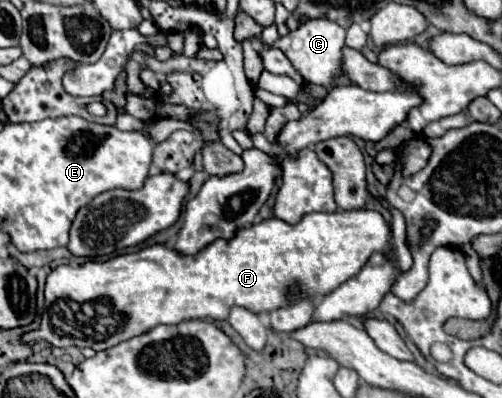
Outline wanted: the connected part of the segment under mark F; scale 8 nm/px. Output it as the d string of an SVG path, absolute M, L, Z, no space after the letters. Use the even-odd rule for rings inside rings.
M344 210L344 212L320 212L306 214L296 226L290 226L278 218L264 220L260 224L252 224L248 228L240 228L234 240L214 240L202 252L194 256L182 256L174 250L164 248L162 244L150 246L132 254L116 256L108 262L86 262L82 266L58 266L46 284L46 302L50 302L48 310L42 316L42 326L36 332L24 334L24 342L34 344L44 338L52 346L78 346L78 348L94 348L96 352L116 346L124 340L140 336L160 324L180 324L184 320L226 320L232 306L242 306L254 314L272 312L276 308L290 306L294 302L292 286L298 284L298 298L314 298L324 296L338 288L348 278L356 276L368 258L374 252L380 252L394 260L394 250L390 246L392 230L388 222L376 210ZM94 302L92 312L84 312L82 304Z

